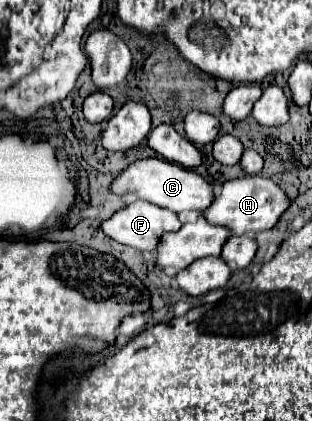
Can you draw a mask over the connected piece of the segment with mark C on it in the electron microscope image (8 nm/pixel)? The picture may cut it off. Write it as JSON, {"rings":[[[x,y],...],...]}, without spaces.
{"rings":[[[141,158],[131,162],[125,170],[121,170],[109,188],[117,196],[133,194],[139,200],[147,200],[161,208],[183,212],[183,210],[205,210],[213,200],[213,190],[207,180],[203,180],[195,170],[183,168],[179,164],[171,164],[163,158]]]}

